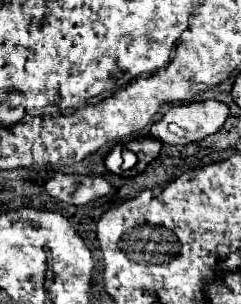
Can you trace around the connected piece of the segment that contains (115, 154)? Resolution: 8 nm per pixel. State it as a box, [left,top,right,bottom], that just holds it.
[104,146,122,176]

